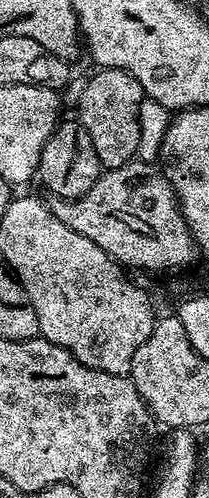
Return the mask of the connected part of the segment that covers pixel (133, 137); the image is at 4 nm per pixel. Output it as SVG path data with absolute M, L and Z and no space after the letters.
M115 67L95 70L95 75L91 74L85 86L84 95L80 97L80 103L76 108L77 122L92 137L92 146L96 148L96 157L100 157L103 168L119 167L131 162L137 156L140 145L140 105L144 98L144 92L140 81L128 73L124 73Z

